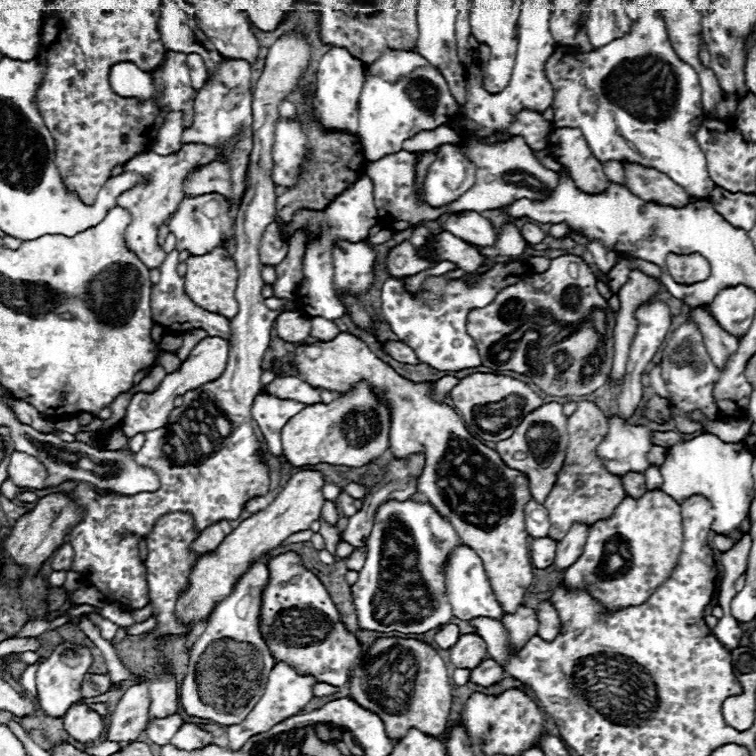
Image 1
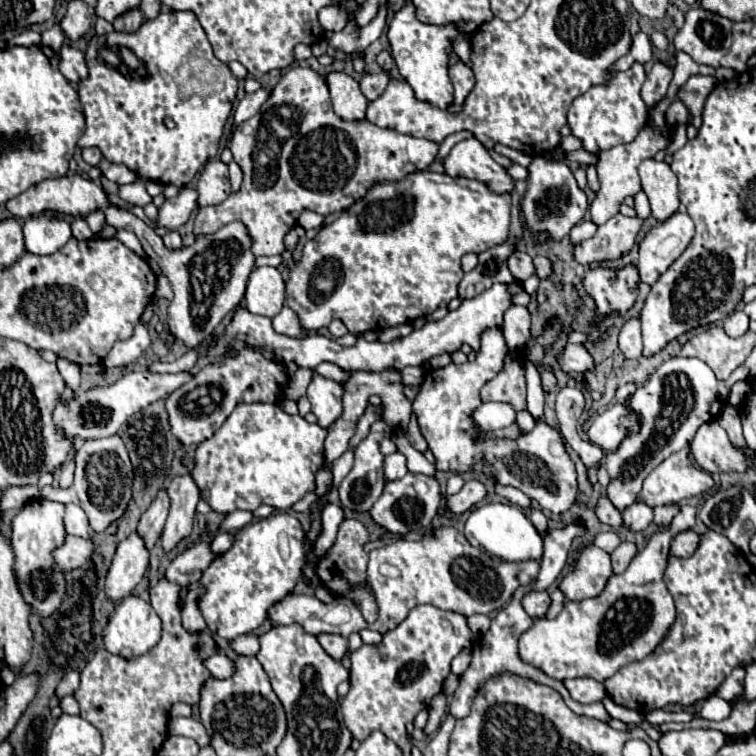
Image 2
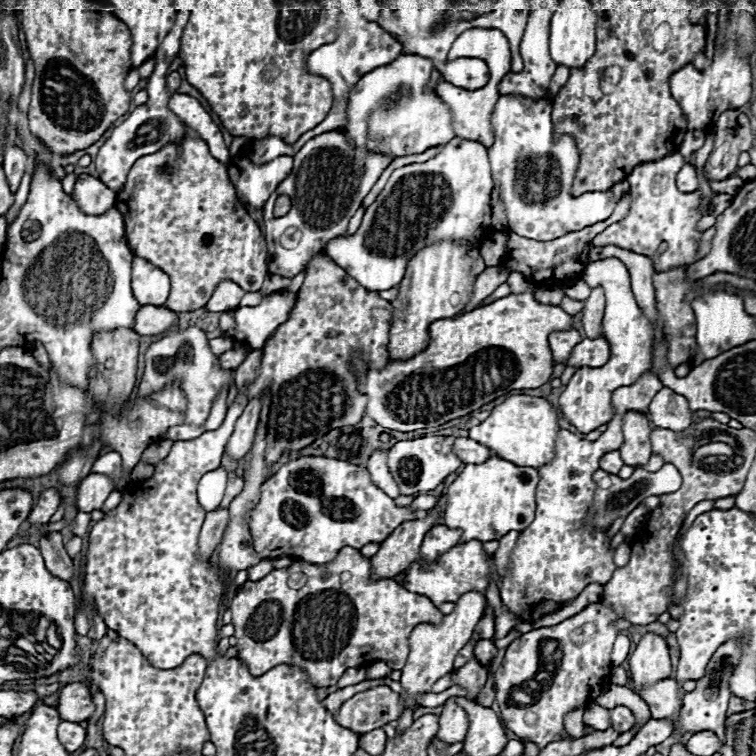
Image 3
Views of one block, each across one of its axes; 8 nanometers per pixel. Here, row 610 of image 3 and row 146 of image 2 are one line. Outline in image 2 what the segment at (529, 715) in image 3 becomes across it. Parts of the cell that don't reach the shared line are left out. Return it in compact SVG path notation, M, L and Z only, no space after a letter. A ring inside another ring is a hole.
M634 62L626 72L616 72L610 82L602 86L592 86L586 94L574 98L568 110L568 126L572 136L582 140L582 148L590 154L600 154L618 144L632 142L644 126L646 106L640 98L640 88L644 84L644 66Z

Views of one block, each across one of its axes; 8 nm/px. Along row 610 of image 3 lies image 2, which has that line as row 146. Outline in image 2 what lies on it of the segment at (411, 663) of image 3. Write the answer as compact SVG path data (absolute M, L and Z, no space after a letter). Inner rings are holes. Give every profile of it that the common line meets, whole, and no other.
M476 138L454 144L448 156L442 160L442 166L450 176L466 176L496 184L498 192L510 192L514 186L514 180L500 164L490 158L488 150Z

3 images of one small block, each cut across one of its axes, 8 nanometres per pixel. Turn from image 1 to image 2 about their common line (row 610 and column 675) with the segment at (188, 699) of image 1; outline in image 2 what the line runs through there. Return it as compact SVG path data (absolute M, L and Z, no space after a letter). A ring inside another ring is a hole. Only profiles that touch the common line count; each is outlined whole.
M674 212L664 222L658 222L646 232L638 244L640 280L654 284L660 274L686 250L694 236L694 222L684 212Z

